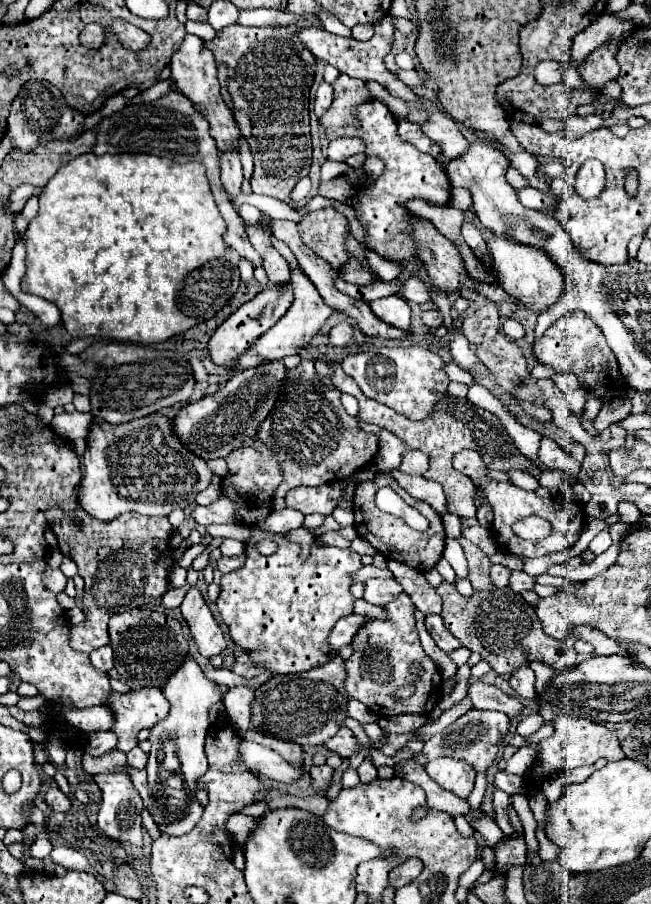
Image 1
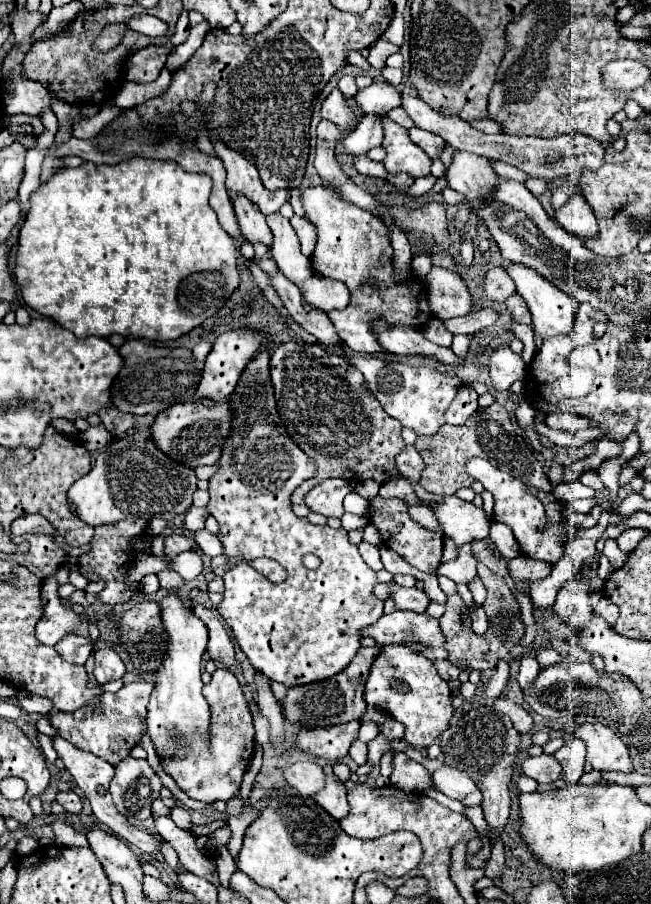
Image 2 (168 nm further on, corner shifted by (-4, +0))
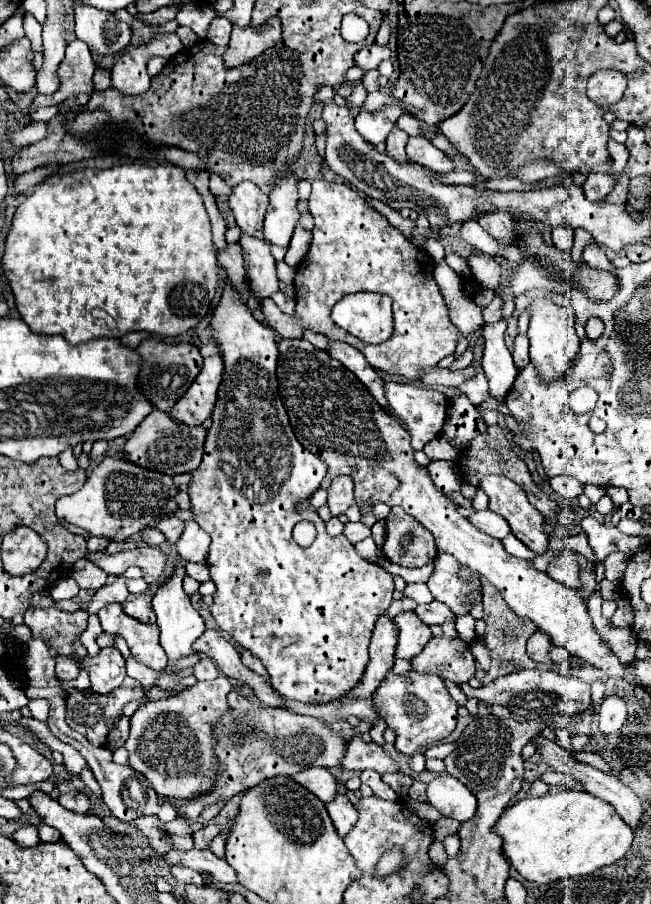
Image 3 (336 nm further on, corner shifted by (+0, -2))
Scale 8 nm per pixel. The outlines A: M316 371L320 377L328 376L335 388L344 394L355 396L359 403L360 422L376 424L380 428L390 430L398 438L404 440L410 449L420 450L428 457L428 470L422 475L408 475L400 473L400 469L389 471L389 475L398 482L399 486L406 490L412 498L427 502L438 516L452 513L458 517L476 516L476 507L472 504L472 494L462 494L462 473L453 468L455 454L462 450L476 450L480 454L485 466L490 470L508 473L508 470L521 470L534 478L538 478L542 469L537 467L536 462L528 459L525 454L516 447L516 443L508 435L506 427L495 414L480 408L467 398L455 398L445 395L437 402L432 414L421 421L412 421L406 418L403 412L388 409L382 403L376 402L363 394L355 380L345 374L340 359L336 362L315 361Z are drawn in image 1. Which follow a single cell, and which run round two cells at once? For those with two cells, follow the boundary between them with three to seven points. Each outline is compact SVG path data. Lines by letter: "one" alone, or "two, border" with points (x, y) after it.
A: two, border (420, 475), (435, 481), (441, 487), (447, 498), (447, 510), (449, 512)

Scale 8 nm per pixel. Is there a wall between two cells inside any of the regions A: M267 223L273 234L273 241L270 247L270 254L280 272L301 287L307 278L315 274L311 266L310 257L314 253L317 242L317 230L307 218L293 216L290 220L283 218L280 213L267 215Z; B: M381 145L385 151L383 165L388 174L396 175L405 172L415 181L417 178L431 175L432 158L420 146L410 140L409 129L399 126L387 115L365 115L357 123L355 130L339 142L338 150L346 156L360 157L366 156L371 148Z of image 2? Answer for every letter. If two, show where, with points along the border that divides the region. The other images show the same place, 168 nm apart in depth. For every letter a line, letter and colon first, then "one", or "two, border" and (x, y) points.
A: two, border (289, 220), (291, 228), (297, 235), (300, 250), (309, 257)
B: two, border (381, 115), (380, 124), (383, 133), (381, 144)

